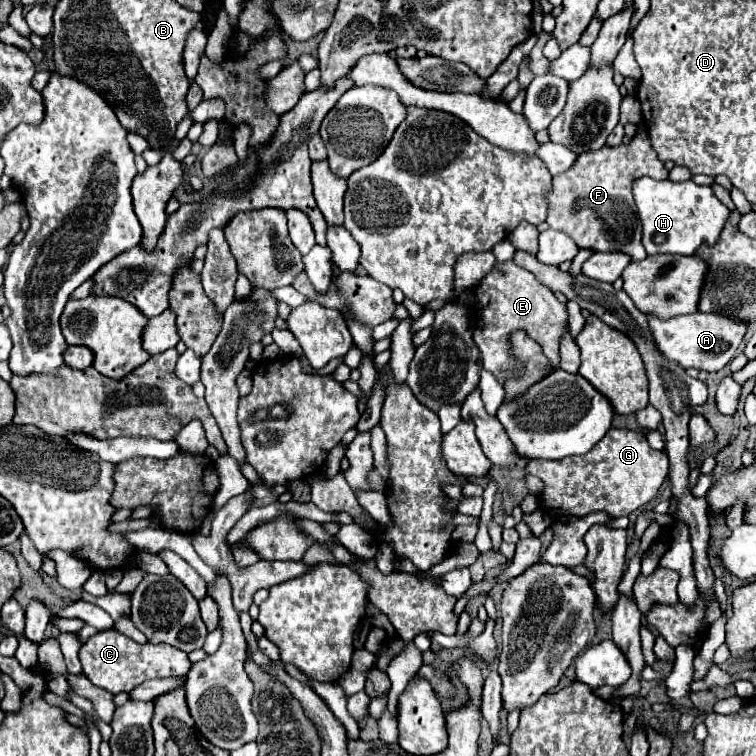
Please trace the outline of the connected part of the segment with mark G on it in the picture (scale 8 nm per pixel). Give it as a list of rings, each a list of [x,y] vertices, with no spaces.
[[[610,428],[588,454],[566,460],[528,460],[524,472],[544,482],[540,509],[551,518],[559,512],[566,516],[586,516],[596,510],[618,518],[628,516],[656,496],[668,476],[668,456],[652,450],[642,432]]]

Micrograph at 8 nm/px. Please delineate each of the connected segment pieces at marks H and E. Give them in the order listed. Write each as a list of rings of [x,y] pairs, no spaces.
[[[642,176],[632,182],[632,194],[642,222],[642,244],[648,256],[666,252],[692,256],[704,240],[708,244],[718,240],[726,216],[730,214],[730,210],[712,194],[710,186],[698,186],[692,180],[672,182]]]
[[[514,262],[496,264],[496,268],[474,288],[476,292],[476,328],[474,328],[474,340],[482,352],[482,366],[490,370],[498,382],[506,380],[506,376],[514,376],[514,360],[510,360],[506,338],[510,332],[522,328],[526,334],[536,340],[546,358],[552,360],[554,368],[558,368],[560,356],[558,356],[558,342],[568,326],[568,314],[566,306],[556,300],[556,296],[542,286],[530,272],[524,268],[518,268]]]

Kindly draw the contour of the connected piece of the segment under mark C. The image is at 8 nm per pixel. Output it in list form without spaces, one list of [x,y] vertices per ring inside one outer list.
[[[114,628],[98,632],[80,648],[80,662],[86,676],[100,688],[108,690],[110,694],[130,692],[138,684],[150,678],[168,678],[168,676],[186,676],[190,670],[190,660],[186,652],[168,646],[168,644],[138,644],[128,636],[116,632]]]

